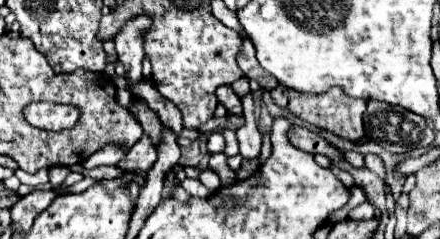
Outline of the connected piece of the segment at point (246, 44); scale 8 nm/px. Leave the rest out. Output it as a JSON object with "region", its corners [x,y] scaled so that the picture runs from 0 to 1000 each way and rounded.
{"region":[[[552,155],[552,197],[539,230],[539,264],[552,289],[557,322],[616,322],[607,297],[598,297],[598,280],[589,280],[589,255],[580,238],[580,197],[566,163]]]}

